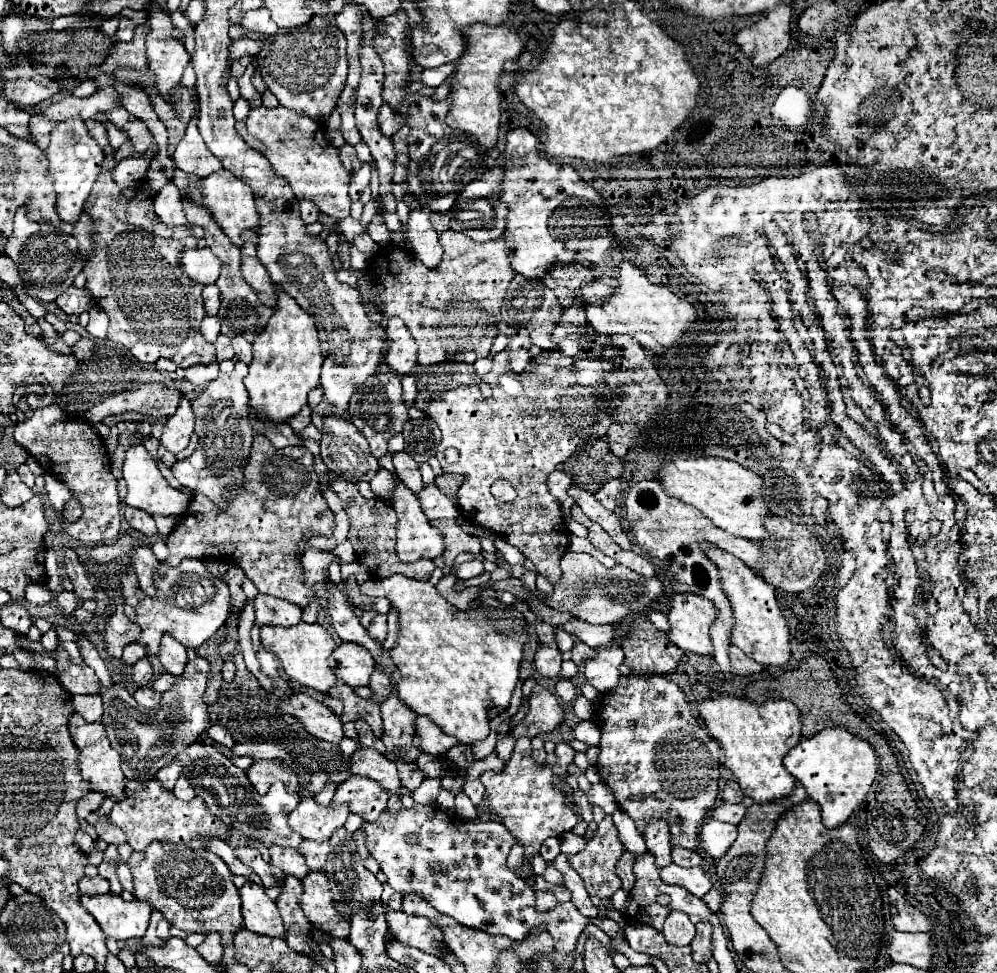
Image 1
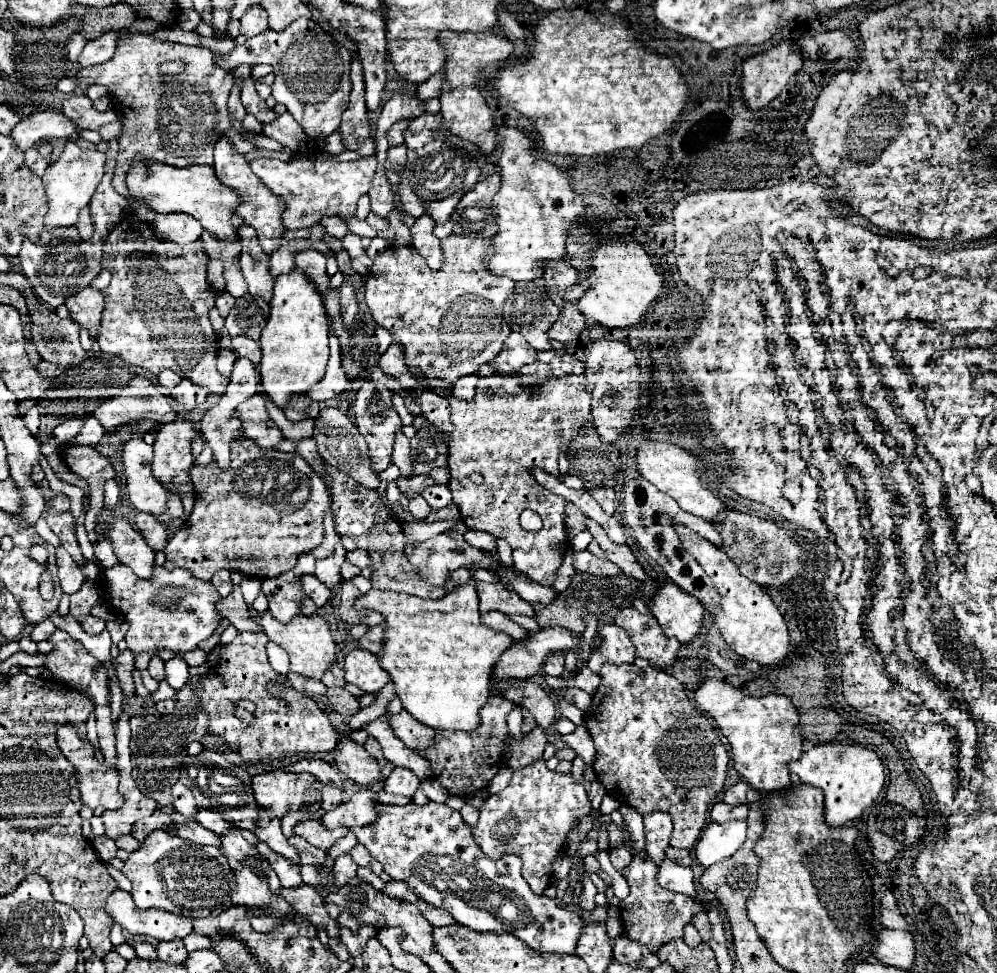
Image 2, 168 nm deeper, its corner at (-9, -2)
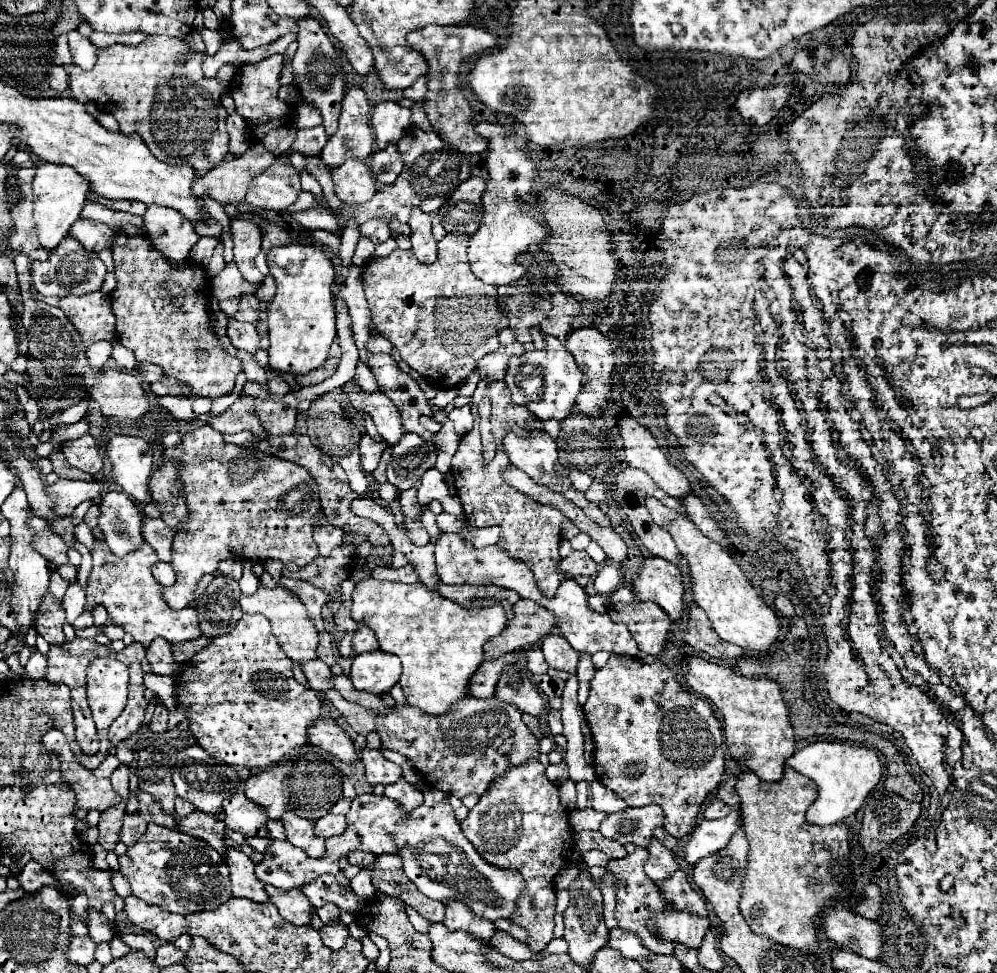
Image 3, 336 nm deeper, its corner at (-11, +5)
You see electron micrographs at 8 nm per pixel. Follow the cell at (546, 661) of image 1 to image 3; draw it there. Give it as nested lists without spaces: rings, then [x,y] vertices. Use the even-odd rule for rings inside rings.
[[[562,635],[544,637],[542,653],[544,653],[544,659],[550,667],[562,669],[562,671],[568,671],[568,673],[576,671],[578,653],[568,645],[568,641],[564,641]]]

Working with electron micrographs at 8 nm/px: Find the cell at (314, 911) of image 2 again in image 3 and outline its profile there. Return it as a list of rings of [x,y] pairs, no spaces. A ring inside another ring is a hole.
[[[266,885],[266,891],[270,895],[270,903],[274,903],[280,911],[280,915],[294,923],[294,925],[310,925],[312,921],[312,903],[300,889],[278,889],[272,885]]]

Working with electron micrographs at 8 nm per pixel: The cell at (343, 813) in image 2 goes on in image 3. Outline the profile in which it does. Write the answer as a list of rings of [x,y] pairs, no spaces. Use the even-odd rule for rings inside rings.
[[[324,815],[316,821],[316,835],[320,837],[332,837],[332,835],[338,835],[338,833],[344,833],[346,829],[346,817],[344,815]]]

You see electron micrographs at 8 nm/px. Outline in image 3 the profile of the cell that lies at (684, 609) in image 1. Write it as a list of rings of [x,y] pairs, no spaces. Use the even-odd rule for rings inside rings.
[[[648,557],[644,569],[634,579],[634,593],[640,601],[654,601],[660,605],[674,623],[684,615],[684,577],[682,571],[658,557]]]

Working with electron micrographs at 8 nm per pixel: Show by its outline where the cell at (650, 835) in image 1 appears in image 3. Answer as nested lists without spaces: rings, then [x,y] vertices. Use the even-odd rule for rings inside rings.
[[[660,805],[628,807],[620,813],[610,813],[602,821],[600,833],[622,845],[634,843],[638,847],[648,847],[654,837],[654,829],[664,825],[664,811]]]

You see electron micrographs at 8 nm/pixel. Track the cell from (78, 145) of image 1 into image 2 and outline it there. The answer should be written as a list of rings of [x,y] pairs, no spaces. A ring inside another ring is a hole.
[[[68,142],[60,160],[46,168],[42,182],[46,188],[48,198],[48,212],[44,216],[44,226],[48,230],[60,226],[74,226],[78,220],[78,212],[88,206],[90,198],[94,196],[100,180],[104,174],[104,154],[98,150],[84,150],[76,142]]]

